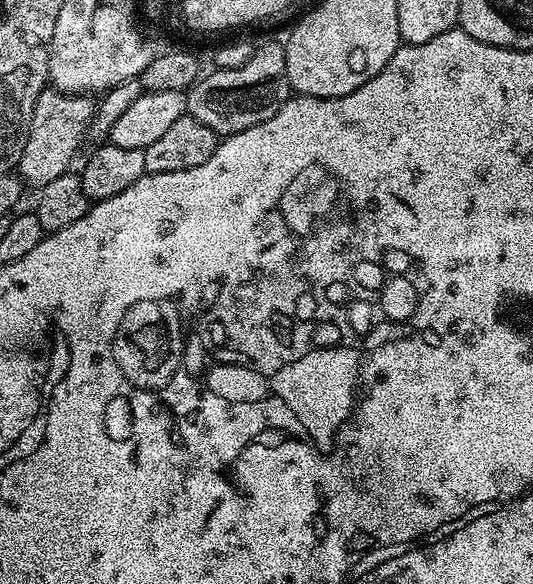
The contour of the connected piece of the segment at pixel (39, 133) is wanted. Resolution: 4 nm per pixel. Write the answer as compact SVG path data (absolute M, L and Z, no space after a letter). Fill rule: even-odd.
M45 90L34 102L34 110L28 127L26 146L22 150L22 158L18 165L18 176L32 190L46 186L46 182L54 182L63 172L73 167L72 159L80 148L80 143L90 132L90 125L95 116L97 105L91 95L69 96L66 92Z

